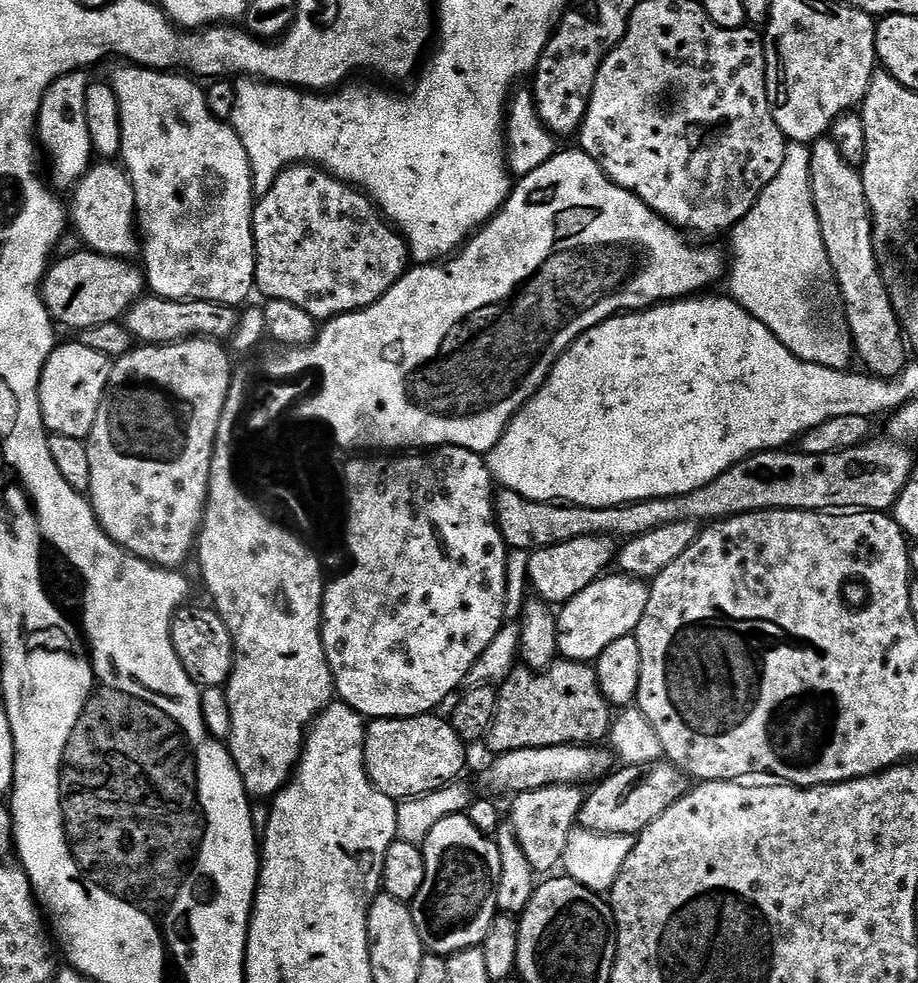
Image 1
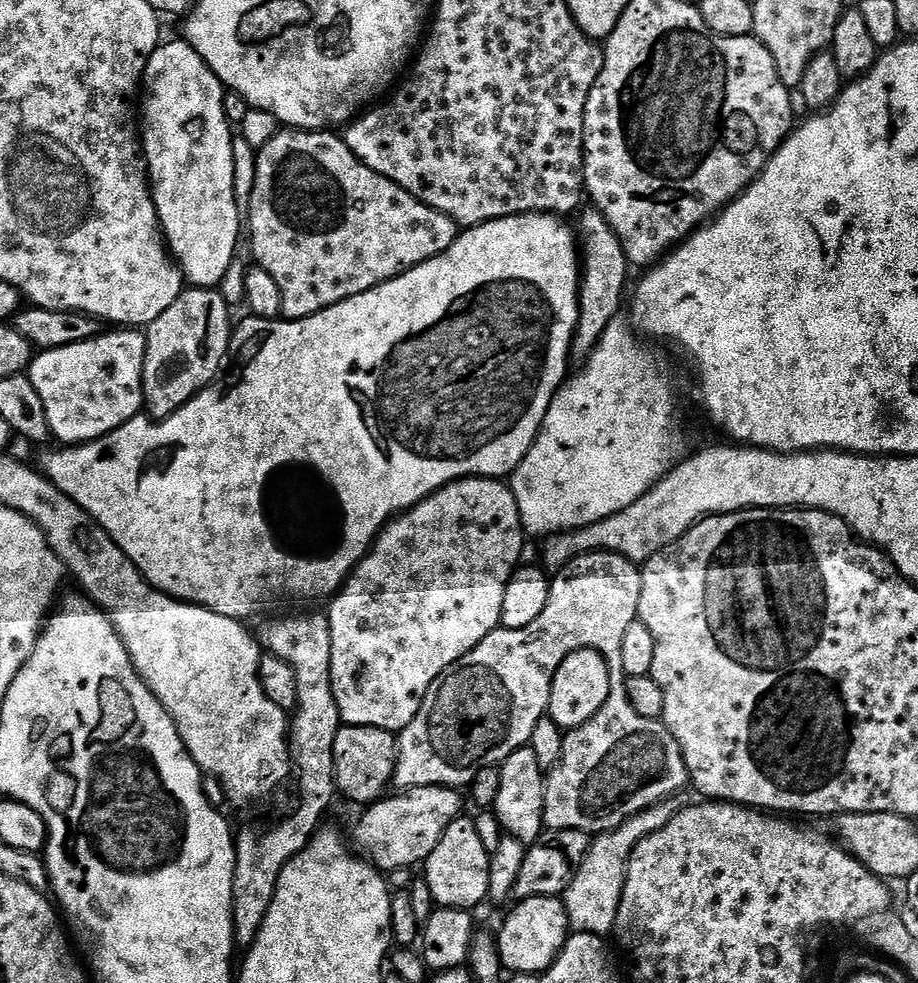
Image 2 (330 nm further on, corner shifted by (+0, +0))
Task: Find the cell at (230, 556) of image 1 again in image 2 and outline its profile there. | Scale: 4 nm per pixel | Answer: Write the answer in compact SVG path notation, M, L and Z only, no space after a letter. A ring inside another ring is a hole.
M327 615L288 616L285 620L272 620L258 632L258 640L271 655L282 658L282 662L290 665L296 678L296 707L290 716L290 751L298 776L300 772L300 805L281 824L274 825L261 836L244 832L235 837L232 934L235 943L239 947L241 944L244 950L256 941L258 930L262 930L262 922L266 922L266 910L270 910L270 902L274 902L274 890L286 862L294 859L312 841L321 827L320 819L327 814L332 799L337 799L334 738L342 727L332 693Z

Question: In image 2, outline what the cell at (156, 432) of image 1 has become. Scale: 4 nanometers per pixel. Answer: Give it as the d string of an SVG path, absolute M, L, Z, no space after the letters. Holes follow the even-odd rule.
M192 286L177 295L170 310L147 325L142 390L149 417L166 419L220 375L234 331L234 320L228 317L228 312L230 306L219 290Z

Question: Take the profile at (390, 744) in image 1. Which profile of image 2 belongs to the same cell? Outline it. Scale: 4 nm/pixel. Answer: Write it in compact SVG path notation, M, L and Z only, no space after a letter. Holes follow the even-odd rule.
M342 726L334 738L334 780L341 797L359 806L375 804L389 791L396 774L398 740L395 735L374 726Z

